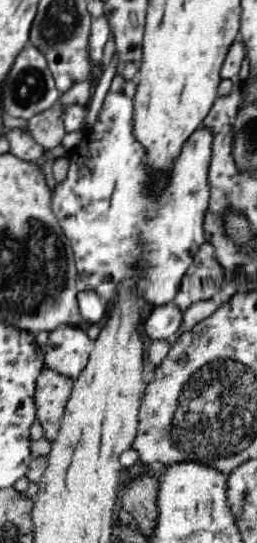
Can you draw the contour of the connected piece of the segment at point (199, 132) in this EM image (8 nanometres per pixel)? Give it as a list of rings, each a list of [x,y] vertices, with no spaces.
[[[120,73],[114,79],[111,89],[106,96],[105,102],[103,104],[102,112],[100,113],[99,121],[96,123],[94,130],[91,132],[83,132],[74,143],[71,145],[70,151],[68,151],[67,156],[70,158],[70,168],[67,174],[67,178],[56,185],[54,195],[52,196],[52,209],[53,214],[58,219],[59,225],[67,237],[67,240],[72,246],[73,254],[75,257],[75,264],[77,267],[77,291],[92,290],[96,294],[102,297],[104,303],[111,305],[115,296],[115,287],[119,284],[120,280],[123,280],[126,276],[133,274],[131,269],[138,264],[146,270],[146,276],[148,279],[140,283],[144,292],[146,292],[146,300],[148,300],[148,306],[150,308],[159,306],[162,304],[167,304],[172,302],[179,288],[180,277],[184,275],[187,271],[188,266],[192,263],[195,253],[200,249],[200,247],[205,243],[204,232],[202,231],[203,217],[206,215],[205,209],[208,205],[209,200],[209,185],[207,182],[207,167],[209,165],[209,159],[212,157],[212,138],[211,133],[207,132],[201,126],[196,129],[194,135],[191,135],[187,145],[184,147],[180,158],[176,159],[176,163],[172,165],[172,177],[168,177],[168,183],[166,187],[160,191],[158,197],[153,197],[153,195],[147,195],[147,189],[145,185],[147,184],[147,177],[149,176],[149,169],[143,167],[144,150],[138,142],[136,142],[133,136],[133,124],[134,124],[134,93],[136,93],[136,79],[127,83],[124,81]]]

